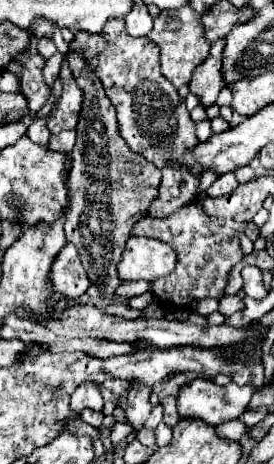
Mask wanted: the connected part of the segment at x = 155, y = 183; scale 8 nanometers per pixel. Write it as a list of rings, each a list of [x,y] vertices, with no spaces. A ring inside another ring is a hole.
[[[66,58],[76,84],[84,92],[84,104],[78,120],[76,144],[70,154],[72,168],[68,176],[68,212],[64,234],[68,244],[74,244],[80,262],[94,286],[108,298],[124,284],[118,276],[118,262],[122,260],[124,244],[130,238],[132,226],[146,216],[152,200],[158,196],[162,180],[160,170],[144,160],[140,154],[128,150],[118,134],[116,114],[112,102],[100,88],[100,80],[86,70],[84,58]]]

